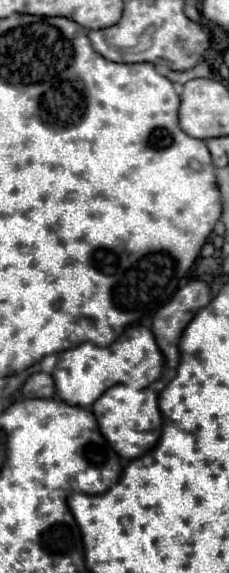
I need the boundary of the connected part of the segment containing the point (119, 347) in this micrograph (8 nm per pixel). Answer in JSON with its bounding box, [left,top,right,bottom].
[53,326,165,408]

